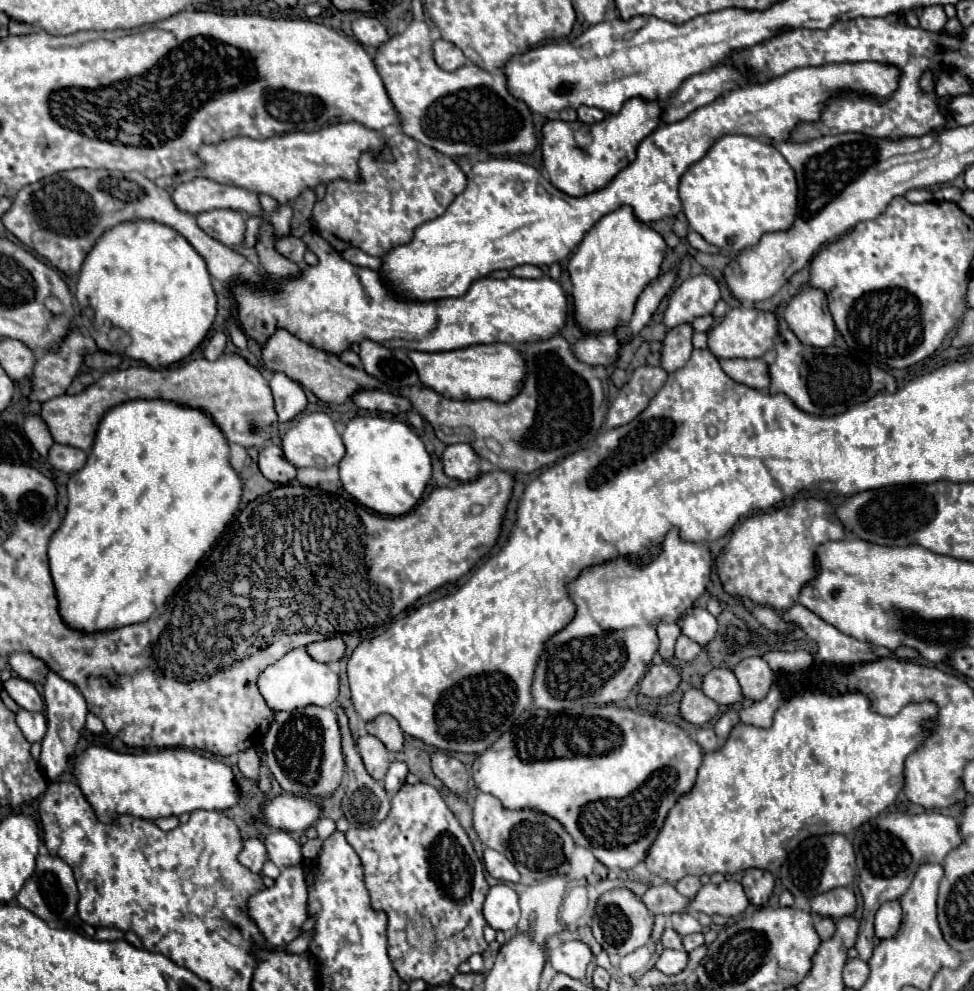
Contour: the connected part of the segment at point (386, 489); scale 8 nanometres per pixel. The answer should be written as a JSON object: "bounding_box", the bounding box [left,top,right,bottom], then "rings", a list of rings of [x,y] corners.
{"bounding_box":[338,416,432,516],"rings":[[[356,416],[348,422],[342,442],[346,456],[338,464],[340,482],[350,496],[384,516],[408,514],[418,504],[432,476],[432,462],[422,438],[408,424],[380,416]]]}

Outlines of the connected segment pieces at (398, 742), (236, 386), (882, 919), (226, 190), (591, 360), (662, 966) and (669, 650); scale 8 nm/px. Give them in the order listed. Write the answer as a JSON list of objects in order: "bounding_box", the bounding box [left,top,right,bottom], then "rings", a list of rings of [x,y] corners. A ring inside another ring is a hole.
[{"bounding_box":[366,714,404,752],"rings":[[[382,714],[382,716],[378,716],[376,720],[368,722],[368,724],[366,724],[366,730],[368,730],[368,734],[376,736],[378,740],[382,740],[384,746],[386,746],[390,752],[402,750],[404,732],[402,732],[402,728],[400,728],[400,724],[398,724],[396,718],[392,718],[392,716],[388,716],[388,714]]]},{"bounding_box":[40,354,278,452],"rings":[[[222,354],[214,362],[198,358],[176,368],[154,370],[146,366],[130,366],[126,370],[112,370],[106,372],[100,382],[94,382],[80,394],[64,394],[44,402],[40,418],[48,426],[56,444],[68,444],[88,452],[94,446],[96,430],[104,414],[128,400],[170,400],[180,406],[198,408],[212,418],[212,422],[222,430],[228,442],[246,448],[260,448],[268,440],[278,436],[278,416],[274,410],[270,386],[262,378],[262,374],[238,354]]]},{"bounding_box":[874,900,902,938],"rings":[[[890,900],[884,902],[878,912],[876,912],[876,920],[874,920],[874,930],[878,938],[890,938],[898,932],[902,922],[902,906],[898,900]]]},{"bounding_box":[172,178,262,216],"rings":[[[194,178],[190,182],[178,184],[172,192],[172,202],[178,210],[192,216],[216,208],[232,208],[238,212],[246,210],[248,216],[262,212],[258,204],[258,194],[246,188],[218,184],[208,178]]]},{"bounding_box":[572,334,620,366],"rings":[[[590,334],[572,346],[578,360],[586,364],[612,366],[620,358],[620,342],[614,334]]]},{"bounding_box":[656,950,688,974],"rings":[[[664,950],[660,954],[660,958],[656,960],[656,970],[660,970],[662,974],[680,974],[688,964],[688,954],[684,950],[680,952],[672,952],[672,950]]]},{"bounding_box":[658,622,680,660],"rings":[[[676,622],[658,624],[658,638],[660,638],[660,650],[658,652],[664,660],[674,658],[674,644],[676,644],[678,636],[680,636],[680,626]]]}]

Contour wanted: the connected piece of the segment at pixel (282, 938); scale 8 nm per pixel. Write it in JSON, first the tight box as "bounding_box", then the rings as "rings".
{"bounding_box":[248,866,308,948],"rings":[[[302,866],[284,868],[274,880],[272,892],[256,892],[248,898],[248,916],[260,928],[272,948],[284,948],[302,934],[302,924],[308,918],[308,886]]]}

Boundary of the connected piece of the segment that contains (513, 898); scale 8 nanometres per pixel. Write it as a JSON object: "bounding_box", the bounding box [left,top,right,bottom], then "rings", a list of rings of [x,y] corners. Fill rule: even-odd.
{"bounding_box":[484,884,520,930],"rings":[[[496,884],[486,894],[484,902],[484,918],[494,930],[512,930],[520,920],[520,906],[518,906],[518,894],[506,886]]]}

